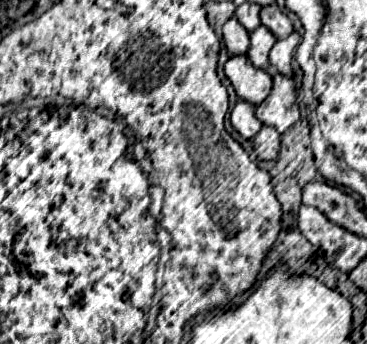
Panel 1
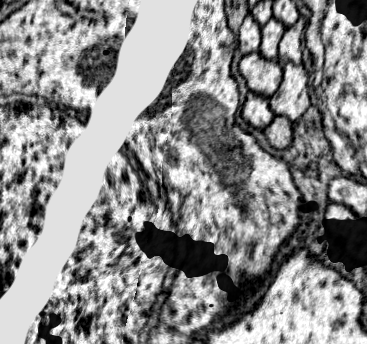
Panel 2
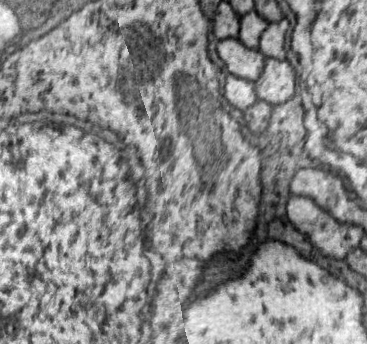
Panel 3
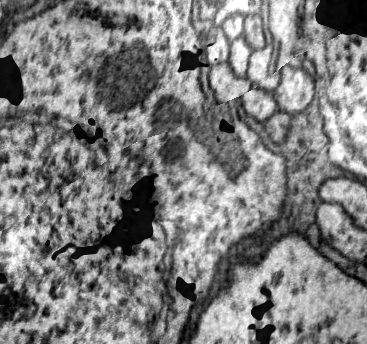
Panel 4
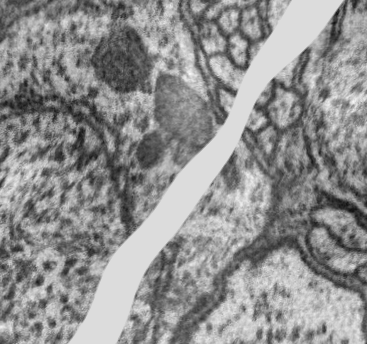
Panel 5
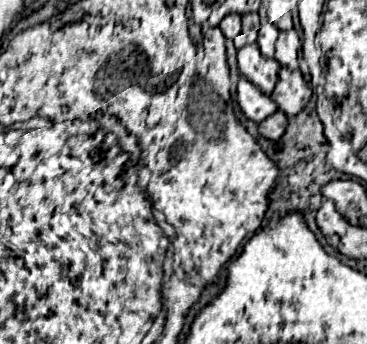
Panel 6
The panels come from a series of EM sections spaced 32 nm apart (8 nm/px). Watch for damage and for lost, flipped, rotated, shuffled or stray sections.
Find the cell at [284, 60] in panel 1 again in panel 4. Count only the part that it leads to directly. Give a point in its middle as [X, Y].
[258, 70]

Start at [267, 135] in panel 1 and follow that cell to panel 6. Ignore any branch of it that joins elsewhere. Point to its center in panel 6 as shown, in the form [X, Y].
[271, 129]

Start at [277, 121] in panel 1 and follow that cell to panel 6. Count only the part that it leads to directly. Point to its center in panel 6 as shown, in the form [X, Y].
[293, 93]

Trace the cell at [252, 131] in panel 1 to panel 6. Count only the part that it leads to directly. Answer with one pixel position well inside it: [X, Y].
[255, 105]

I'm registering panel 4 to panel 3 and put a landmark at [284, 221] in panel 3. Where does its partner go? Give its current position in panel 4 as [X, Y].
[311, 223]

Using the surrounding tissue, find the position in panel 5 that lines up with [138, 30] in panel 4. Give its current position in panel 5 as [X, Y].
[124, 16]

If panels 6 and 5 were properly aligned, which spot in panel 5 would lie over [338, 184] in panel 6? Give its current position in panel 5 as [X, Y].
[330, 211]

